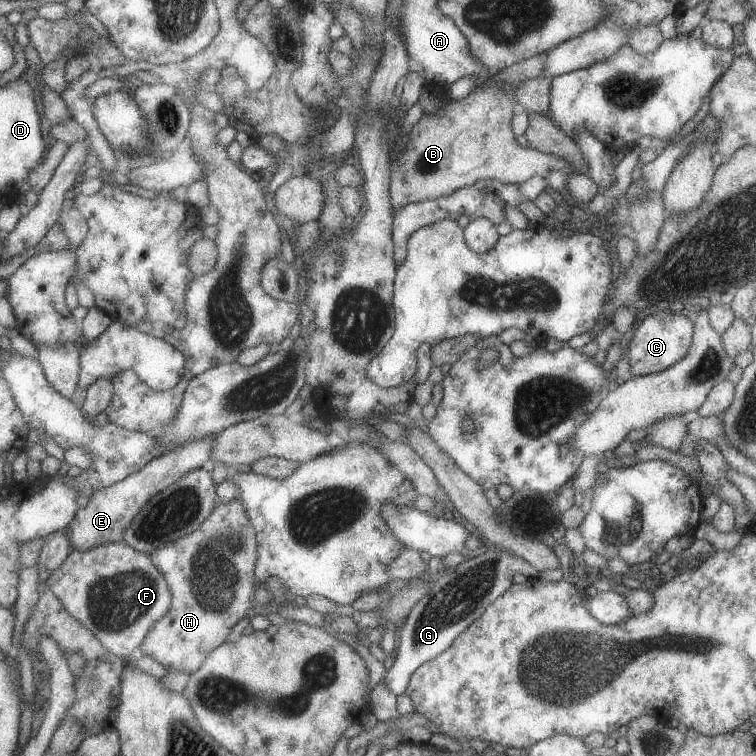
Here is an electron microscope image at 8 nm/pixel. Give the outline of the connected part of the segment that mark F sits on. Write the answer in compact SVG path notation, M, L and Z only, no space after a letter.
M127 541L121 542L103 542L99 546L95 546L93 550L72 550L72 553L67 557L67 560L63 563L63 566L55 569L55 572L49 574L49 578L46 580L49 584L49 588L57 594L57 598L63 601L63 604L67 607L67 610L75 617L78 618L107 648L110 652L119 656L119 658L129 662L137 655L141 653L141 645L145 642L149 630L155 626L155 622L159 622L165 614L169 613L171 604L173 603L173 594L171 594L171 589L165 574L162 570L159 570L158 566L155 566L153 560L151 560L151 555L149 553L139 552L134 546L131 546Z

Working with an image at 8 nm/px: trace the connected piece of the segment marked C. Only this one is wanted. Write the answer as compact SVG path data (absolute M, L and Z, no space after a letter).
M681 310L675 313L655 312L643 318L643 321L639 322L639 326L634 330L626 349L627 354L624 355L629 360L631 376L657 373L681 360L691 346L693 325L693 317L685 312L681 314Z

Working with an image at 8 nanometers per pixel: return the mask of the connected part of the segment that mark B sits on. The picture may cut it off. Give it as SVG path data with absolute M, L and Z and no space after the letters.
M547 51L515 62L491 75L469 96L451 99L449 106L433 116L421 116L405 141L405 152L390 164L395 216L409 204L449 196L479 180L518 185L534 176L546 179L553 170L564 175L574 173L571 166L557 156L520 147L511 131L511 115L518 109L513 90L519 82L543 76L545 56Z

